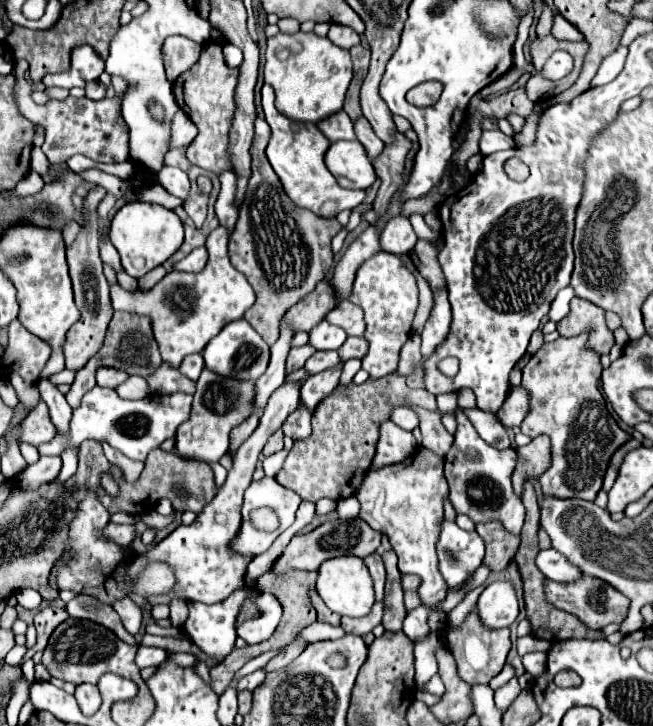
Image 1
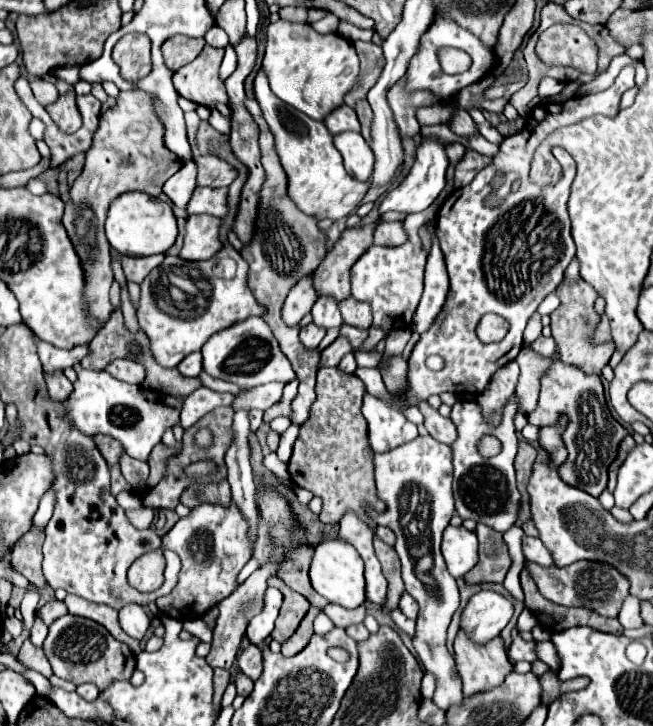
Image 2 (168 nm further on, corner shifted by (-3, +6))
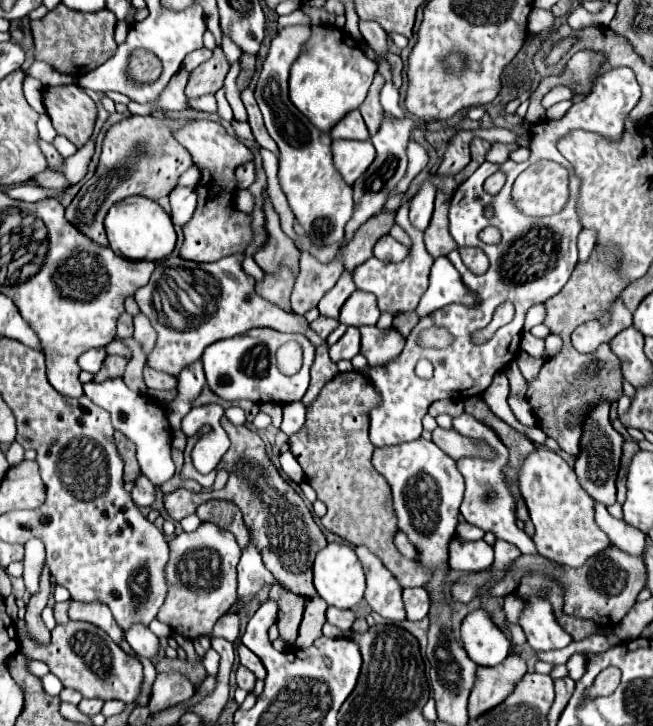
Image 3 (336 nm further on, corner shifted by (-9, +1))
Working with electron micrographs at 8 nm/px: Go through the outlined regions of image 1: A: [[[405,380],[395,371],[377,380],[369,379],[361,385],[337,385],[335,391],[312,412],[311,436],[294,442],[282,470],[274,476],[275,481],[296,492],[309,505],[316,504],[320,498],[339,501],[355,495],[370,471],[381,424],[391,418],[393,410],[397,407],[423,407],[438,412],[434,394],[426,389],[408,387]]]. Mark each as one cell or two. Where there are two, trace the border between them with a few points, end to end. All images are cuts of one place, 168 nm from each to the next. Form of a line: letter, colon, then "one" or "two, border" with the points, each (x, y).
A: one

